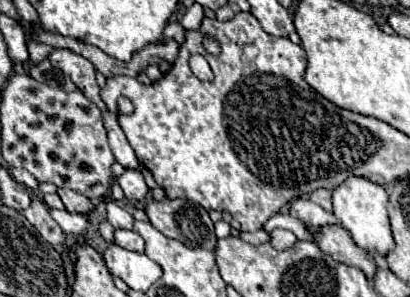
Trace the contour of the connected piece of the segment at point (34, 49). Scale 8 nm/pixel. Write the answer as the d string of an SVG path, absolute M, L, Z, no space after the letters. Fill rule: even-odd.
M29 43L29 55L31 55L31 61L33 63L41 63L43 59L49 57L49 53L53 51L53 47L47 47L43 43Z

